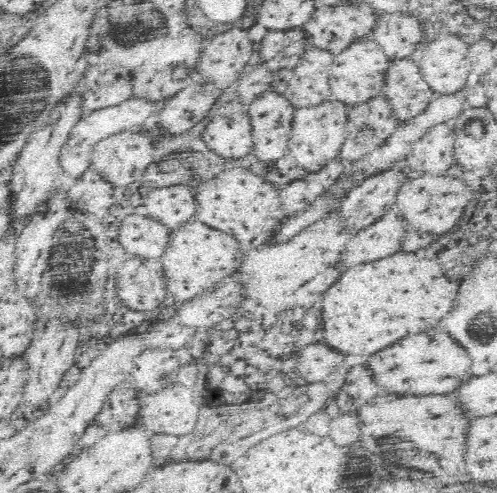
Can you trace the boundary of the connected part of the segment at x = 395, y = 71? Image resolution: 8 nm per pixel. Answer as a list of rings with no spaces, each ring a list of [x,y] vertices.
[[[412,57],[392,61],[385,79],[384,95],[399,120],[420,114],[433,96]]]

